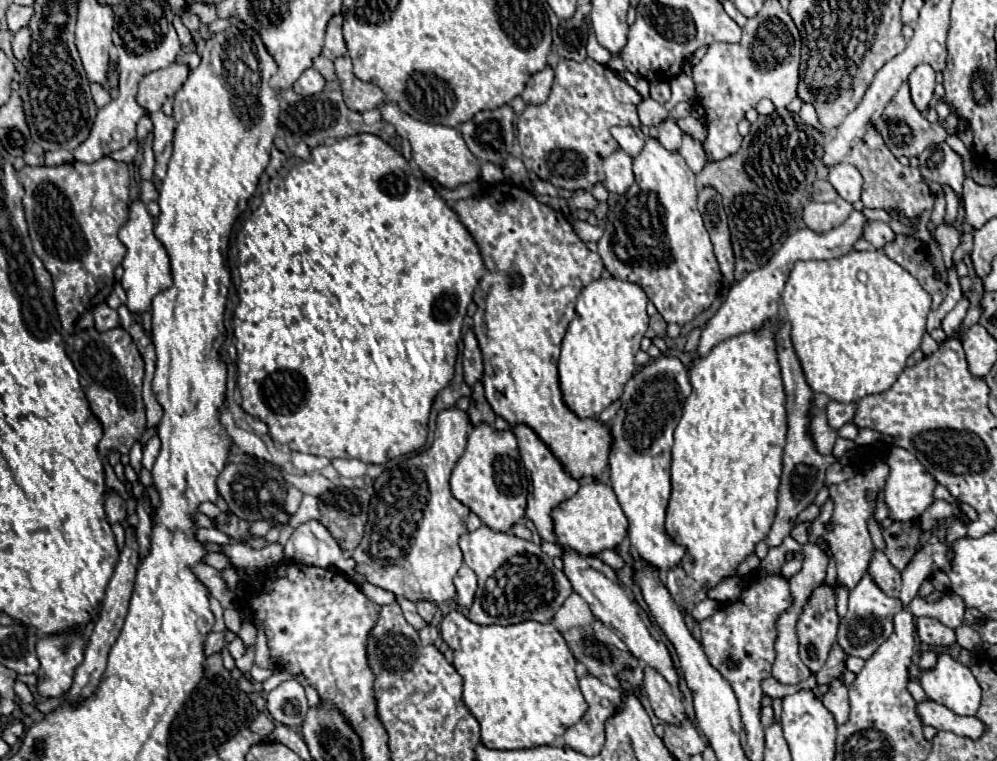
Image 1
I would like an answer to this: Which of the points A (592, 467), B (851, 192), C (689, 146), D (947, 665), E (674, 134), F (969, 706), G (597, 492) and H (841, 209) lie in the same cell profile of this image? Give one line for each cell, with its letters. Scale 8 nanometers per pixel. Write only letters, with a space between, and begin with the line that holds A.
A
B
C
D F
E
G
H

